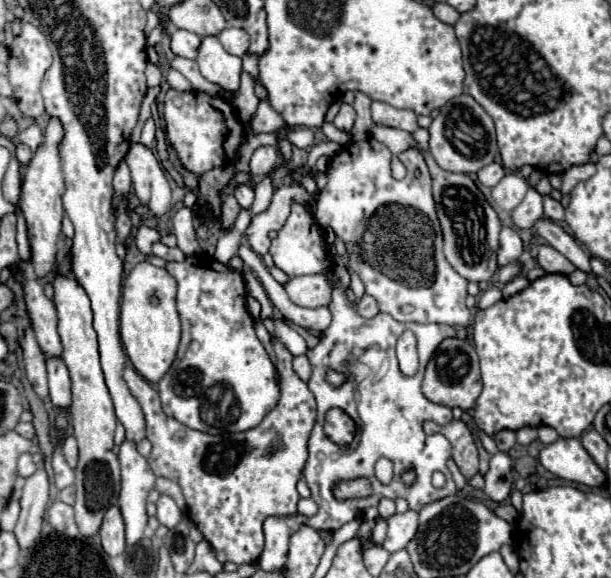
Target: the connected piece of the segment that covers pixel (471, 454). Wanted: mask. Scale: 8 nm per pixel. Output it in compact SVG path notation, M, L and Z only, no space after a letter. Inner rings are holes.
M451 420L441 428L441 432L453 446L453 460L459 466L461 474L465 478L475 476L479 468L479 458L477 458L477 446L473 442L469 428L461 420Z

